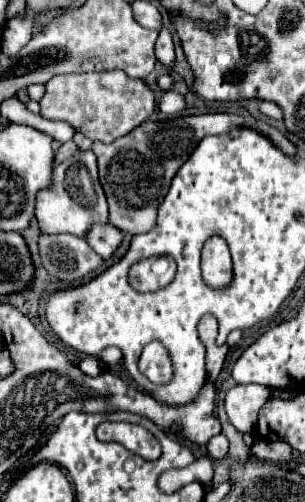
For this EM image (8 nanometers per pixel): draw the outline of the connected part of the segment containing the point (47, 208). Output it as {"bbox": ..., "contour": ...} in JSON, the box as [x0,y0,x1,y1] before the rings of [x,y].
{"bbox":[36,150,108,238],"contour":[[[78,150],[78,154],[54,168],[54,186],[38,194],[36,220],[44,234],[74,234],[80,238],[90,232],[92,224],[108,222],[108,204],[98,180],[96,156],[92,150]]]}

